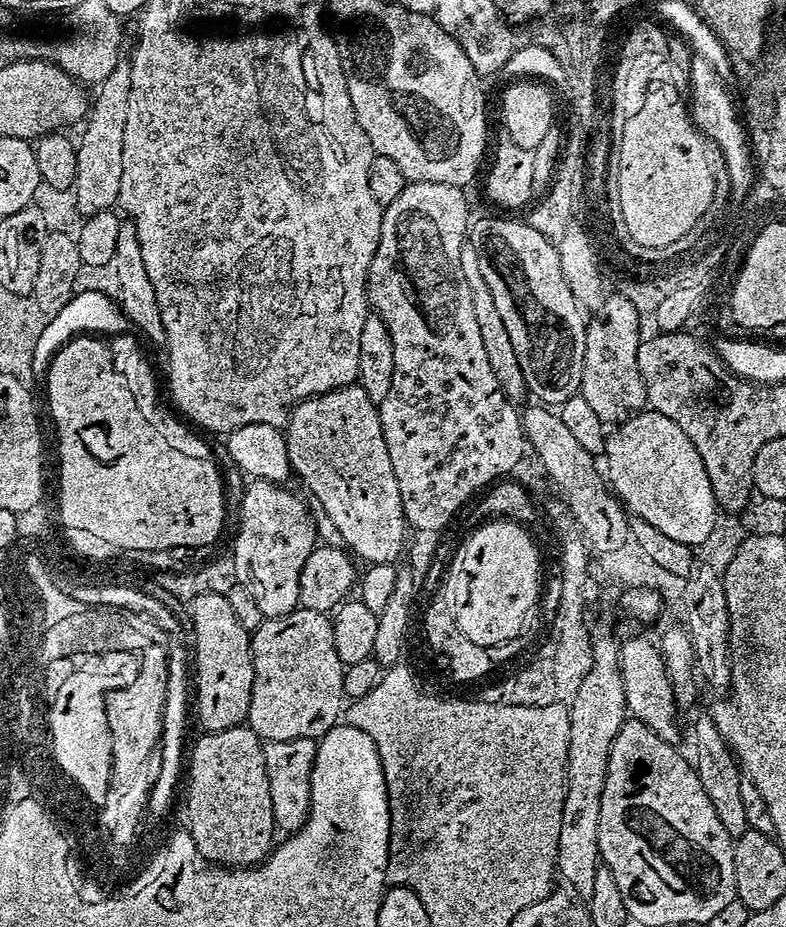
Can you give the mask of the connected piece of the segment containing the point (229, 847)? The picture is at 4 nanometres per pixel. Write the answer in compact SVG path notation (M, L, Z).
M247 726L204 732L201 737L193 748L191 745L186 760L186 780L189 780L187 831L191 832L198 850L209 864L229 868L258 865L268 857L278 836L274 806L270 806L270 782L266 782L266 758L261 738Z

